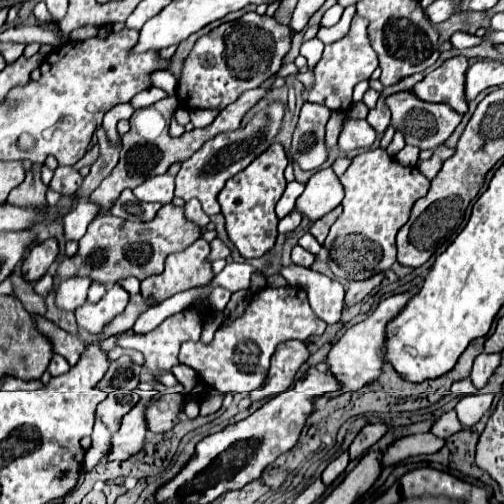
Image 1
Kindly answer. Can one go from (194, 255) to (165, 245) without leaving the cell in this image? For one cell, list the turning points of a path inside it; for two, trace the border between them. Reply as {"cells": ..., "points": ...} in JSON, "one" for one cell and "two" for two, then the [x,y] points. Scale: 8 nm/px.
{"cells":"two","points":[[141,282],[148,277],[163,273],[165,271],[166,259],[170,255],[184,251],[194,241],[201,238]]}

